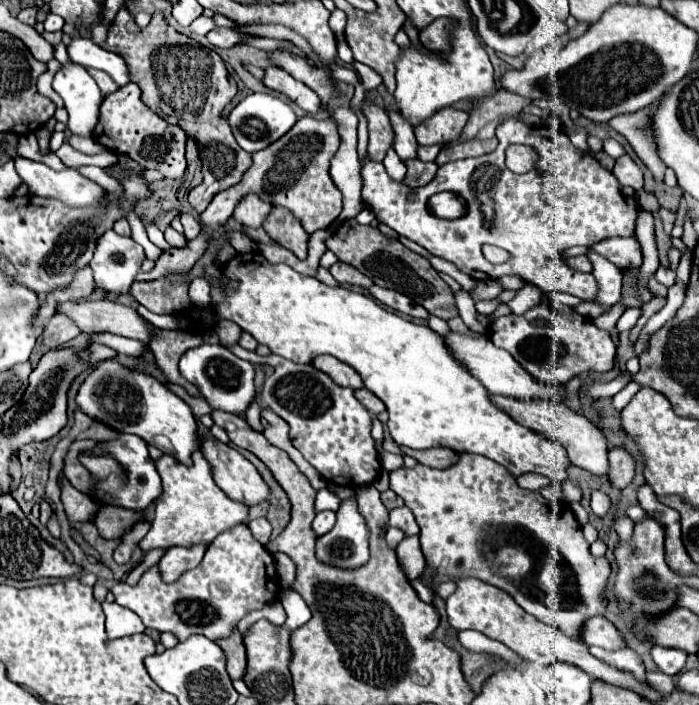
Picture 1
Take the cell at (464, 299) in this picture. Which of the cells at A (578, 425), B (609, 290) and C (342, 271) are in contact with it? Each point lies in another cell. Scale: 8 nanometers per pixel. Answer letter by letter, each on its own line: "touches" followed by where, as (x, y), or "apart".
A: apart
B: apart
C: apart

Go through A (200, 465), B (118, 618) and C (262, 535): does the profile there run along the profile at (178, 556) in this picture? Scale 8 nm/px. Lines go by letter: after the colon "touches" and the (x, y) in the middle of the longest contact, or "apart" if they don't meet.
A: touches (187, 546)
B: apart
C: apart

